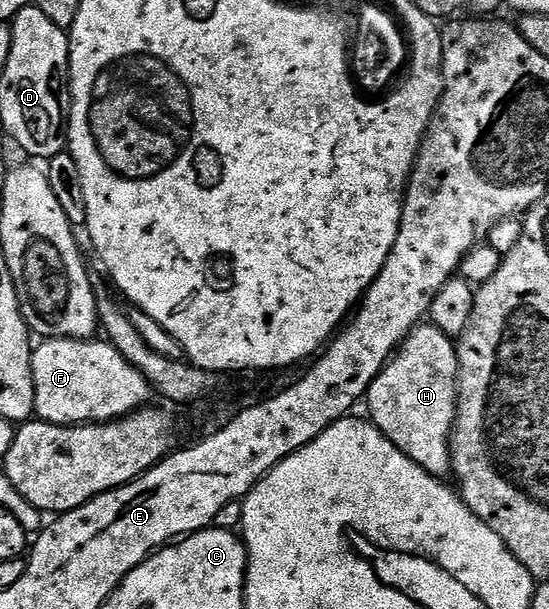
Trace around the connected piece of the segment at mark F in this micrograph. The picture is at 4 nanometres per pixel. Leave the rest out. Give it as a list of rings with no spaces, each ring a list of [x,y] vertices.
[[[49,337],[37,343],[32,350],[32,381],[35,415],[48,424],[99,424],[105,420],[119,420],[121,416],[147,405],[148,396],[153,395],[144,375],[130,366],[113,344],[98,338]]]

